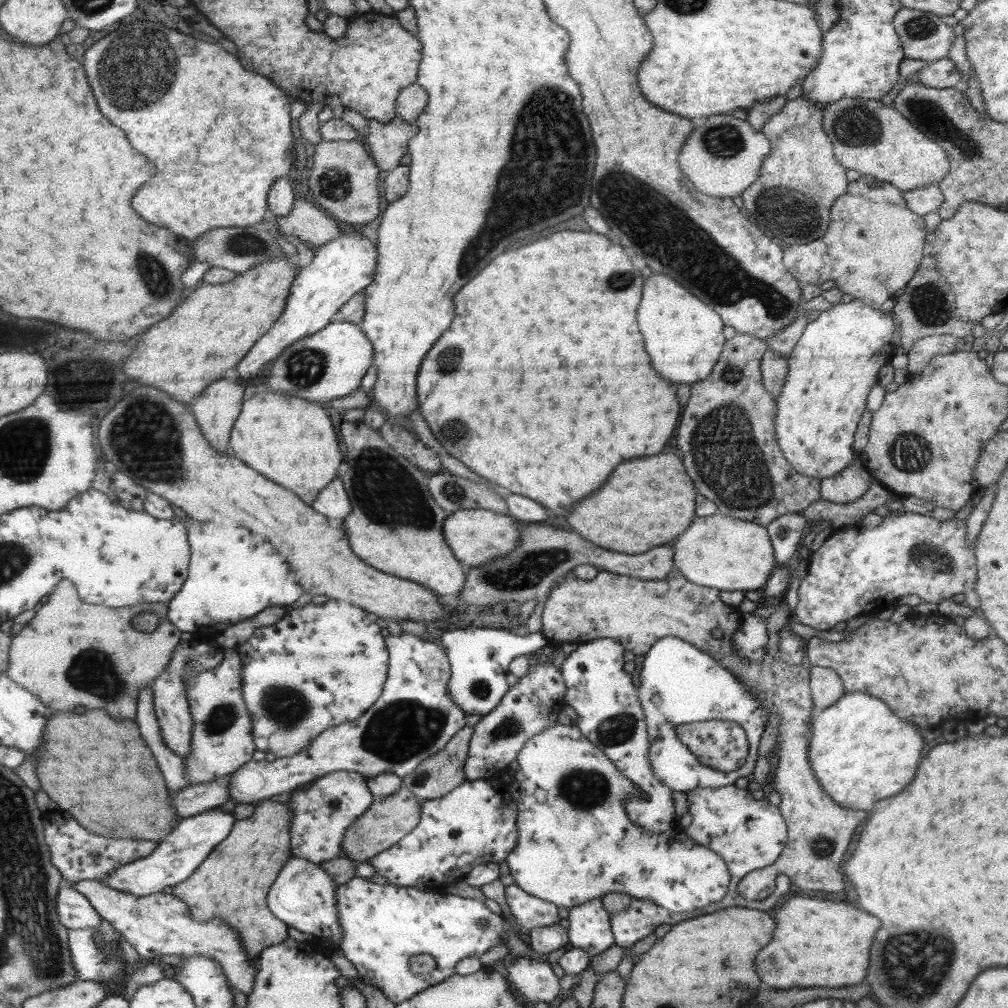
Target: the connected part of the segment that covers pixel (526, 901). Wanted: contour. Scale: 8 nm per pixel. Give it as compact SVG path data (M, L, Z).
M516 884L505 888L505 899L519 926L518 935L528 946L532 928L550 926L561 920L555 904L530 896Z

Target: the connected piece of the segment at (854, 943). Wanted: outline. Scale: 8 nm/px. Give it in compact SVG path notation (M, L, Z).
M790 897L776 912L776 930L766 948L756 956L756 974L775 989L840 988L852 986L866 978L870 940L880 920L850 904L830 900Z

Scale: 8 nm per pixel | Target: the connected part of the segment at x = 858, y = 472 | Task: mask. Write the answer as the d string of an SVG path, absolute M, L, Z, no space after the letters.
M858 458L838 474L821 479L820 496L824 500L838 504L854 502L867 491L873 480L862 458Z

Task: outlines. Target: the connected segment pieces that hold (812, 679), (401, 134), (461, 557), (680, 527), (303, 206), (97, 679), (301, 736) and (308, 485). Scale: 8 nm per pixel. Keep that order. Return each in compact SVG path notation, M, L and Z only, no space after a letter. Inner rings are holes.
M813 666L809 670L809 687L816 711L832 706L846 693L839 674L821 666Z
M398 115L386 124L370 118L366 138L376 166L386 172L394 170L400 165L402 156L408 154L410 139L418 131L416 123L406 122Z
M481 508L449 513L443 524L444 539L454 556L466 567L479 567L507 555L520 544L522 523L508 514Z
M644 456L622 462L596 494L574 506L568 522L574 532L596 546L624 554L640 554L674 540L688 528L688 524L692 524L694 498L694 484L678 456Z
M309 195L295 199L288 214L273 219L277 221L282 234L294 235L314 244L316 248L343 234L343 225L317 206Z
M68 579L61 580L49 596L50 602L42 610L36 608L34 618L24 624L19 633L11 635L6 674L54 712L101 708L116 720L135 720L139 690L145 686L152 687L154 679L168 666L176 645L181 641L182 631L167 619L167 605L142 603L124 608L106 608L104 605L82 602L74 583ZM145 611L163 617L152 633L142 633L131 624L133 616Z
M329 599L324 604L306 604L302 608L298 608L298 604L296 604L279 621L270 626L258 627L246 642L236 646L237 655L241 660L242 696L252 719L251 731L257 750L279 758L294 756L304 751L308 747L309 741L319 736L326 728L356 721L378 700L383 691L384 681L388 676L389 652L385 643L385 630L378 626L370 616L374 618L372 613L345 600Z
M264 384L244 389L241 413L233 424L226 454L240 458L262 476L268 476L268 480L288 488L311 505L318 492L338 476L338 466L344 464L344 450L340 449L326 405L276 394Z

